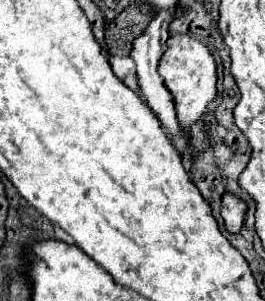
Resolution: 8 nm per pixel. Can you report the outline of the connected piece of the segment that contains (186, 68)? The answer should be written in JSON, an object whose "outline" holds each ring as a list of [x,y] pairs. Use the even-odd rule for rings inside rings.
{"outline":[[[186,34],[168,38],[168,50],[158,62],[158,74],[164,78],[164,86],[174,98],[176,116],[184,130],[190,130],[192,124],[196,124],[204,114],[208,104],[216,98],[216,62],[208,48]]]}

